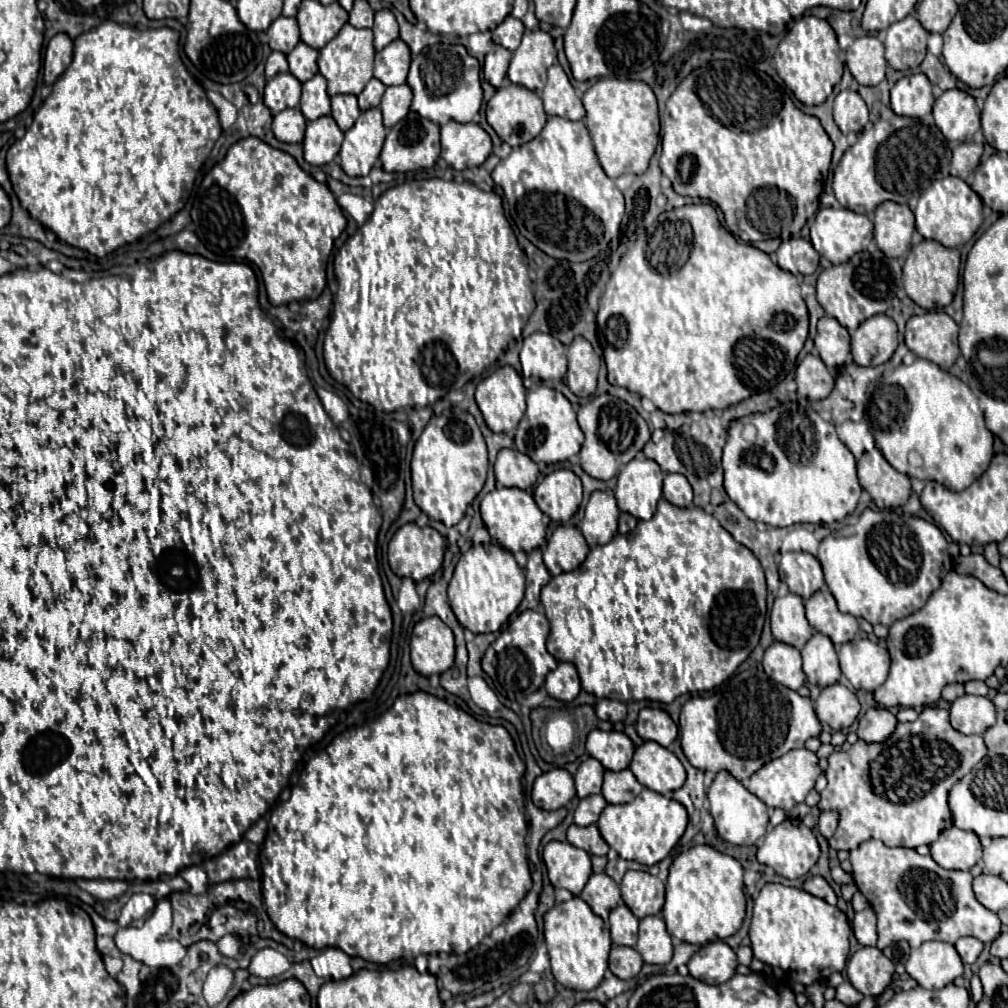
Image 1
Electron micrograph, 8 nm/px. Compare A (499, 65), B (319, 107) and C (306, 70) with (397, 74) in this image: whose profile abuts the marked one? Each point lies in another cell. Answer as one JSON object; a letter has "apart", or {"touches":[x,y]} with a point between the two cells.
{"A":"apart","B":"apart","C":"apart"}

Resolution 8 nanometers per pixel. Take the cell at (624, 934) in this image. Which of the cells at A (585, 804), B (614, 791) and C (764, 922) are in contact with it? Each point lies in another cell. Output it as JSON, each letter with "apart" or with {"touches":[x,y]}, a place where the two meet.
{"A":"apart","B":"apart","C":"apart"}

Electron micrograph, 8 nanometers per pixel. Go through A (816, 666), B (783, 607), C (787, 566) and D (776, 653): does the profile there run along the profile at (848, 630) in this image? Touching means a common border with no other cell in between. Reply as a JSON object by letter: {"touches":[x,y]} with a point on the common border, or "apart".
{"A":{"touches":[828,638]},"B":{"touches":[806,617]},"C":{"touches":[814,593]},"D":"apart"}

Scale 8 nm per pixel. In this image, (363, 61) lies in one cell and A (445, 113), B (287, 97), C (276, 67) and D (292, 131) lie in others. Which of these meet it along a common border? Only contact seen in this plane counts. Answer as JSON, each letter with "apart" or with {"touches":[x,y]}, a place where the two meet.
{"A":"apart","B":"apart","C":"apart","D":"apart"}

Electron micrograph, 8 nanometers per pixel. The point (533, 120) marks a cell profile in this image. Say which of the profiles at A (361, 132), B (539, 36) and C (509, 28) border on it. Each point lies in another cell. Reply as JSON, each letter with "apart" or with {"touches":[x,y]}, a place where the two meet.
{"A":"apart","B":{"touches":[525,88]},"C":"apart"}

